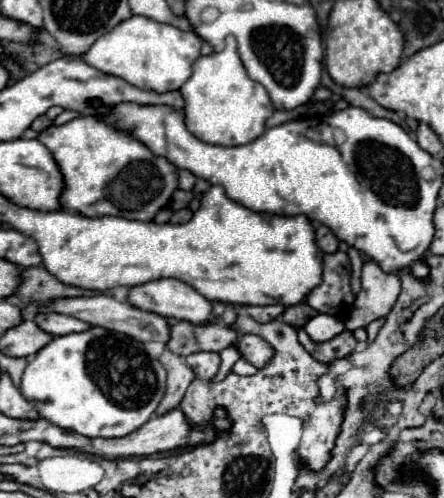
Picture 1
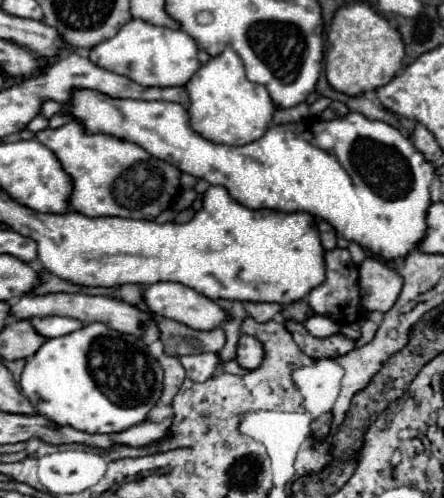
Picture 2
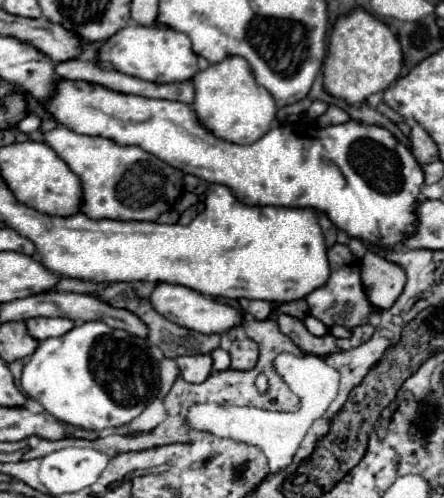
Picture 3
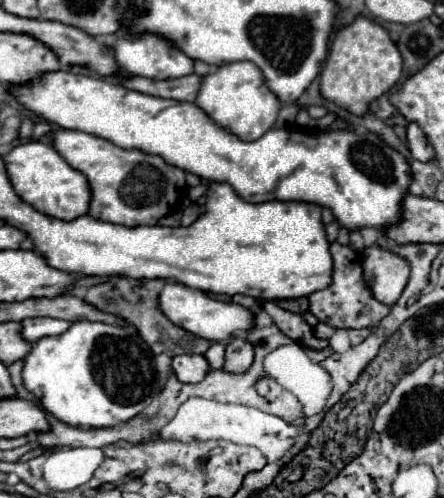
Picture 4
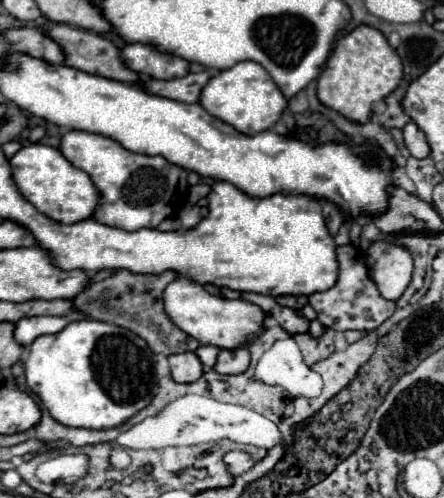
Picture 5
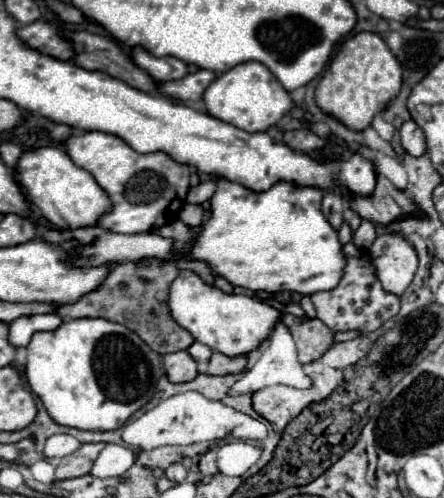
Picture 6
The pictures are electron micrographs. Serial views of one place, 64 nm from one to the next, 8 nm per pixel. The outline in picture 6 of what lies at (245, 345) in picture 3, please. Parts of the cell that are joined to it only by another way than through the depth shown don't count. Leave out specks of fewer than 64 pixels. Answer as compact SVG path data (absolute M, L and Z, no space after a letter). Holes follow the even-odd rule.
M214 352L208 360L208 370L206 374L212 376L224 376L224 374L240 374L246 368L246 356L238 356L238 358L230 358L224 356L220 352Z

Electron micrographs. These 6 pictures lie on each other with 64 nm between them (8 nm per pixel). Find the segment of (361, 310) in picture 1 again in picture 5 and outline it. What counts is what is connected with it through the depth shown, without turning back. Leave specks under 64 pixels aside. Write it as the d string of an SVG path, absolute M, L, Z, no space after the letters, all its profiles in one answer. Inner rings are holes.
M382 240L372 242L366 264L370 268L370 278L376 282L386 300L398 300L412 280L414 260L412 254L402 246Z

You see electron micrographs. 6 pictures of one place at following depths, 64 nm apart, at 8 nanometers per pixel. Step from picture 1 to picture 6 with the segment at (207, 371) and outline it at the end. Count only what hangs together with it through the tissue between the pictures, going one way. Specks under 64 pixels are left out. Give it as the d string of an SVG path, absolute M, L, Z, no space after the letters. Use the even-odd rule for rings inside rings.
M174 352L174 354L164 354L164 368L166 368L166 378L170 382L190 382L198 376L196 362L188 352Z

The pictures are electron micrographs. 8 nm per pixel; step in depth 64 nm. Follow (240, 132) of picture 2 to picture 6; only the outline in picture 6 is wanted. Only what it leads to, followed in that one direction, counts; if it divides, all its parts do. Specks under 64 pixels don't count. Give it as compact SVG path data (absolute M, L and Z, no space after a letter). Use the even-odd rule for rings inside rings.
M244 62L220 74L206 88L204 104L210 116L246 132L266 132L268 128L276 126L280 118L294 106L290 92L286 92L276 76L272 76L272 72L260 62Z

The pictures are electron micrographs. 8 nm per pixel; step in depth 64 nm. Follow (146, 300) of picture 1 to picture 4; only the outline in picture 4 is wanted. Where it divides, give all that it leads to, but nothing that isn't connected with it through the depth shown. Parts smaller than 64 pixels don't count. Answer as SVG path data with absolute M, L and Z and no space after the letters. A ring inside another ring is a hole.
M168 282L164 286L164 290L160 292L160 310L180 328L184 328L186 332L192 332L194 336L200 336L204 340L210 342L222 342L232 338L238 330L250 330L254 328L254 314L252 310L234 304L234 302L220 302L212 296L208 296L202 290L196 288L188 288L180 282Z

